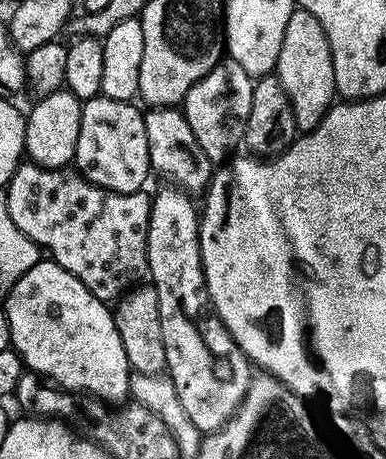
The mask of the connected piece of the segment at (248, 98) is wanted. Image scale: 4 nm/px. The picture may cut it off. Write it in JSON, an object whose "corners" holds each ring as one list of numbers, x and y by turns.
{"corners":[[223,58,216,66,212,66,212,70,208,70,208,74,204,74,204,78,200,78,200,82,196,82,183,98,180,111,186,115,186,121,192,128,200,150,204,150,210,161,225,161,235,151,233,148,243,143,248,114,252,111,254,81,255,77,240,70,234,60]]}

